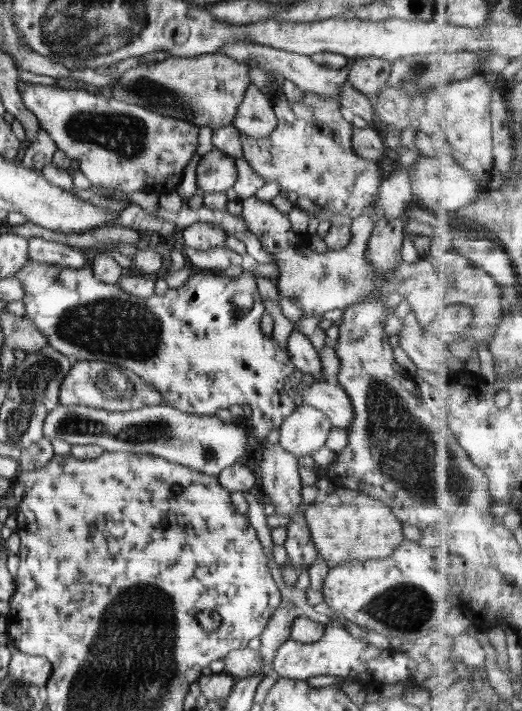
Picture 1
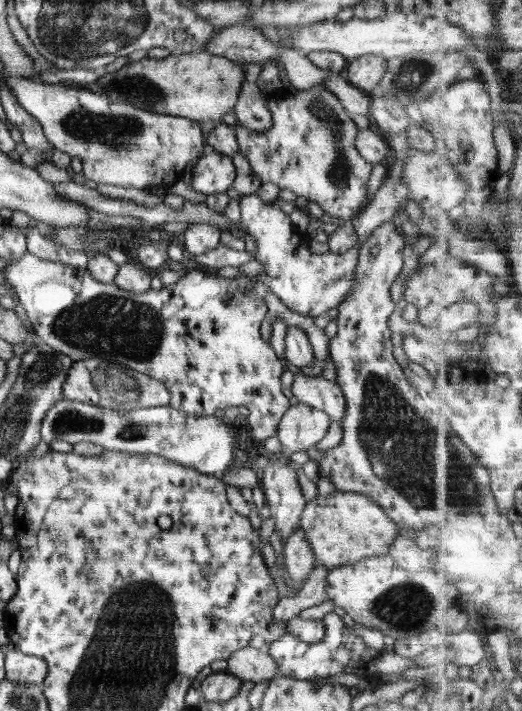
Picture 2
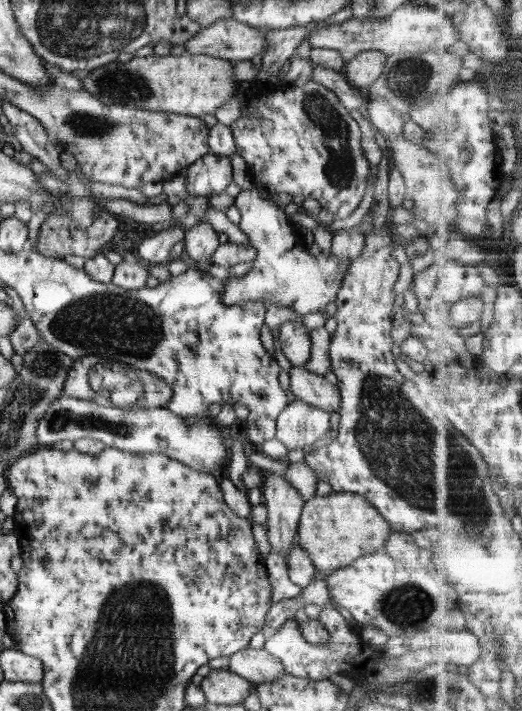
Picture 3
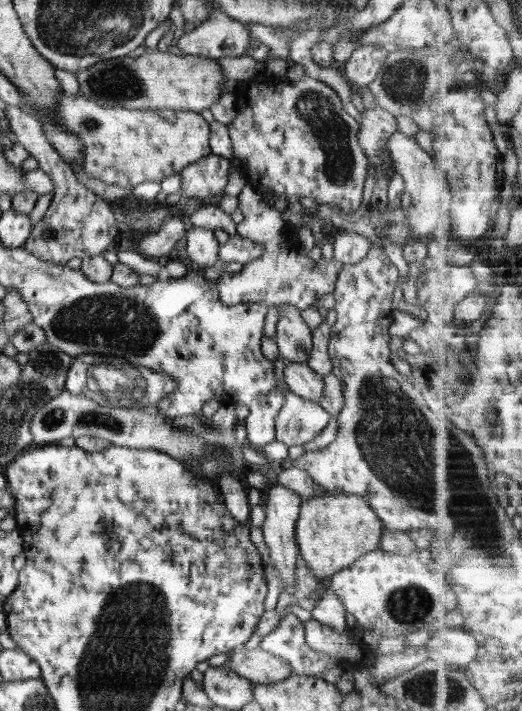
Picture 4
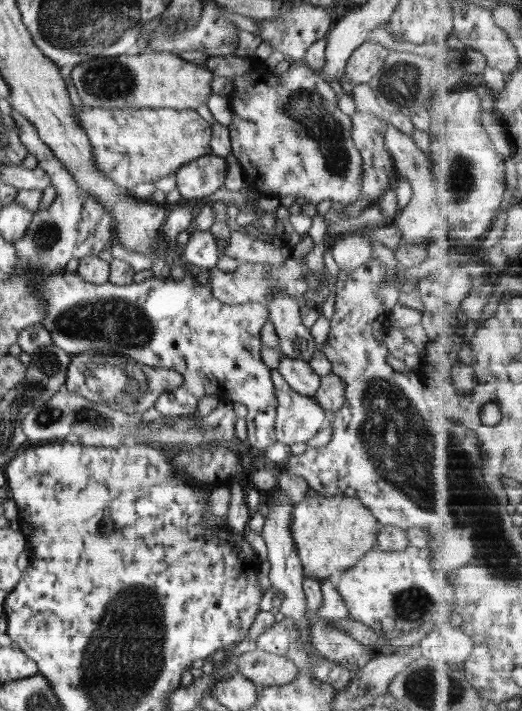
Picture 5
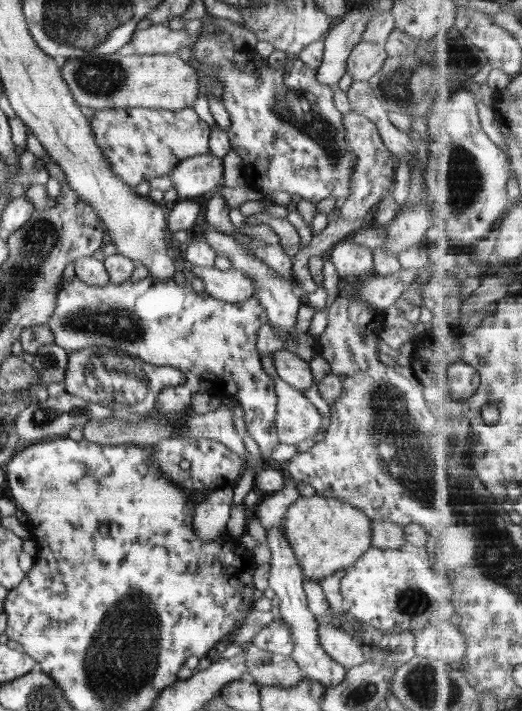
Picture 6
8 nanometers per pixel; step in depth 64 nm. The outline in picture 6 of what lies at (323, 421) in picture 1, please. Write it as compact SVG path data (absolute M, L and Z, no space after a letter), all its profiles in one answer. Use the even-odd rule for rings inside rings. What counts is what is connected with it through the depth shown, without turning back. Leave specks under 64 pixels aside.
M280 377L273 380L278 398L275 427L280 443L296 445L312 440L321 429L323 416L302 391Z

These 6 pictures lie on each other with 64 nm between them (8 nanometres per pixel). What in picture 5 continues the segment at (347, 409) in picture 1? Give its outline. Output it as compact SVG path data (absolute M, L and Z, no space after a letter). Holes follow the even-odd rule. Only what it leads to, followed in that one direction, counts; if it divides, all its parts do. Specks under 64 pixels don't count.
M282 356L277 369L292 390L306 397L316 396L316 392L320 388L321 376L312 370L309 363Z

